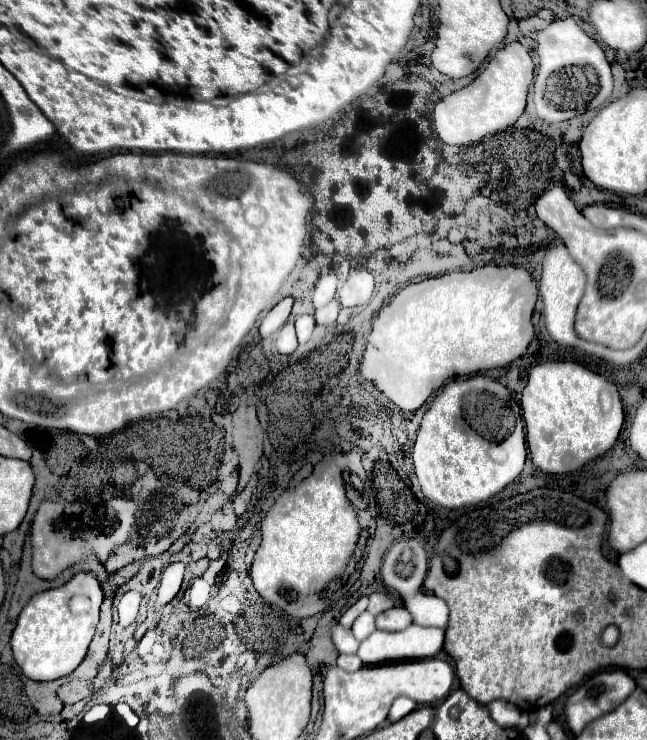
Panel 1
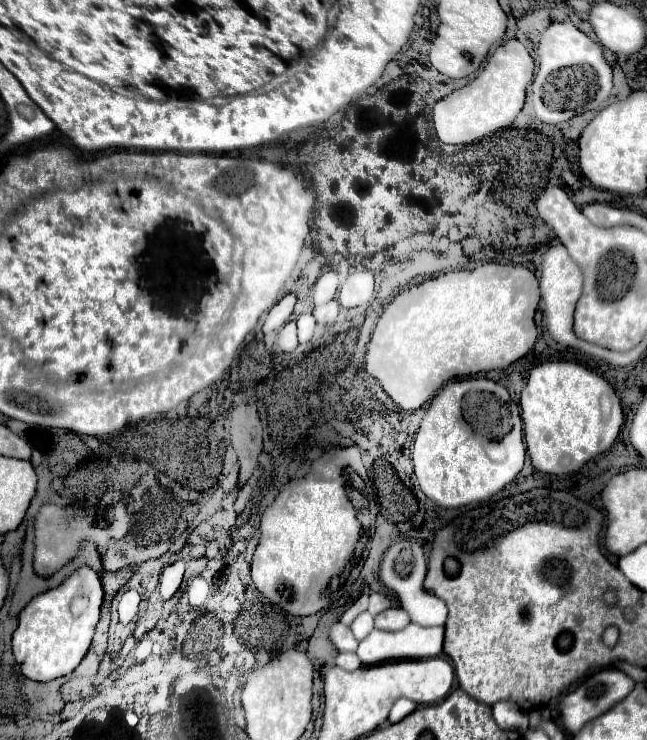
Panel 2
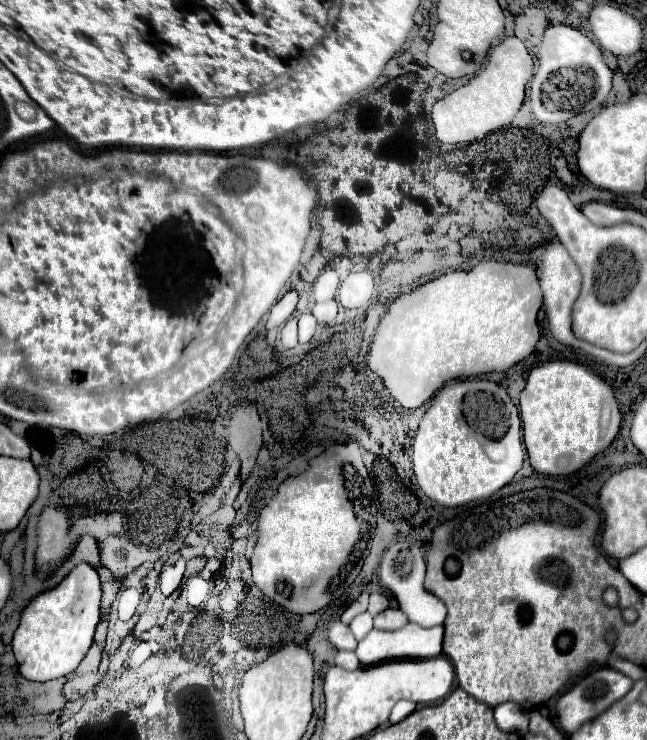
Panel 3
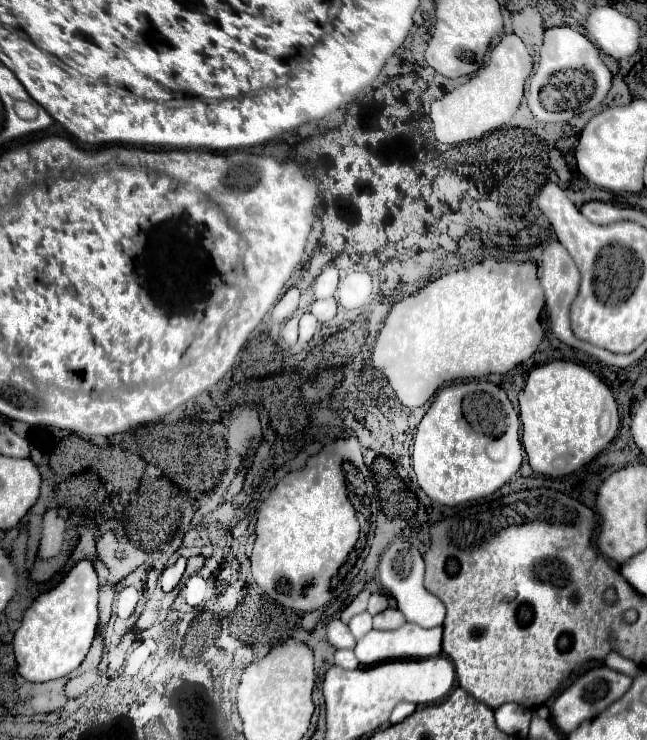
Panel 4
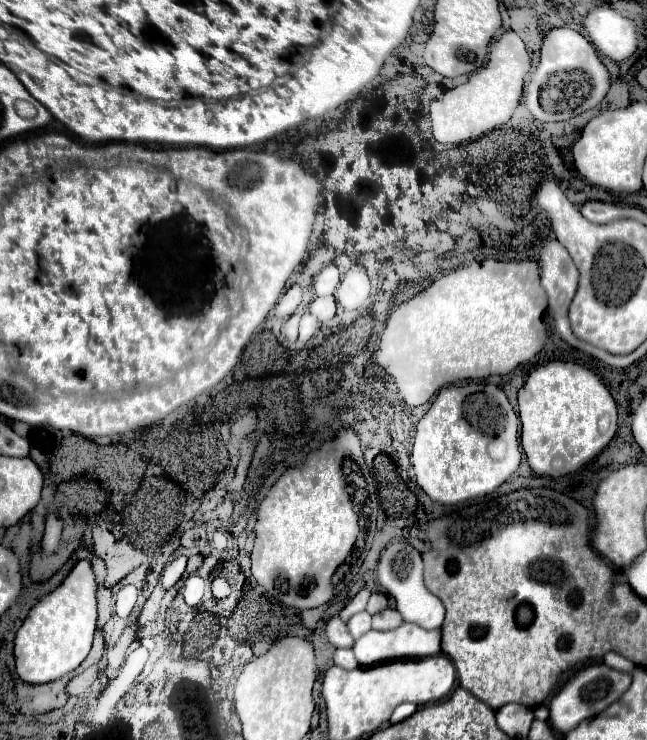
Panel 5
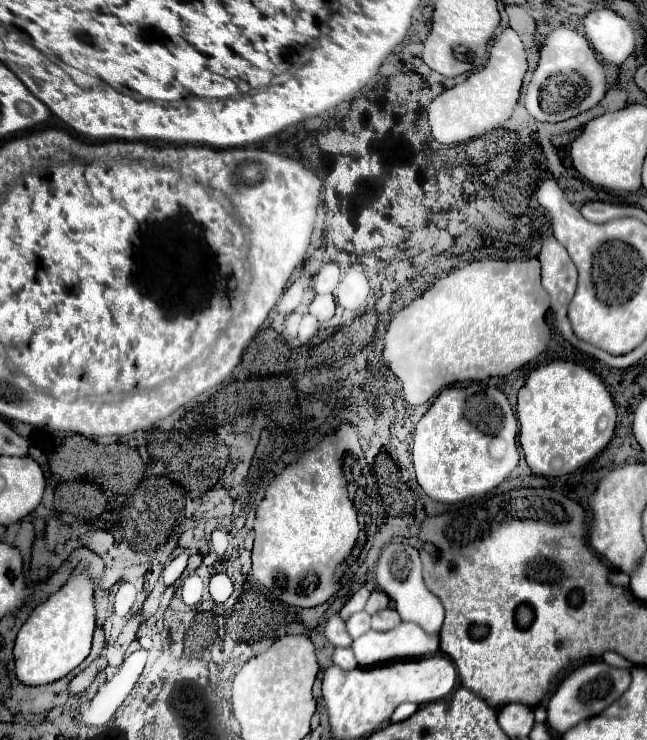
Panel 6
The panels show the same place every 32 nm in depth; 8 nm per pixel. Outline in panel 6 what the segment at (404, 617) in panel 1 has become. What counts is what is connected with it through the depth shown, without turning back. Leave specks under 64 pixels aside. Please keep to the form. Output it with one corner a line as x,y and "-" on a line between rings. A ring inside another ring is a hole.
392,608
380,610
380,612
376,612
376,614
372,616
372,628
374,628
374,630
378,630
378,632
392,630
392,628
396,628
400,622
402,622
402,620
400,620
398,612
396,612
396,610
392,610

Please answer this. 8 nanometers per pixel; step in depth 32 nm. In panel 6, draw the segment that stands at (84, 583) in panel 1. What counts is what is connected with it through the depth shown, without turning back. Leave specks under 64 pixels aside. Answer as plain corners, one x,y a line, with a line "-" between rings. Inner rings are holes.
80,564
72,572
70,580
46,602
36,606
30,618
20,628
14,644
16,678
24,686
40,686
64,678
90,654
94,628
96,628
94,584
88,580
86,570

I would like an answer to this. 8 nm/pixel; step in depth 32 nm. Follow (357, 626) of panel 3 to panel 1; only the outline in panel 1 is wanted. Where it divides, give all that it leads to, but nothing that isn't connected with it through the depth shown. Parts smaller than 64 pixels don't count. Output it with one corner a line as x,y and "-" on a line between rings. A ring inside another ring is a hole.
362,612
352,624
352,632
356,640
364,640
372,630
376,630
376,626
374,626
374,616
370,612

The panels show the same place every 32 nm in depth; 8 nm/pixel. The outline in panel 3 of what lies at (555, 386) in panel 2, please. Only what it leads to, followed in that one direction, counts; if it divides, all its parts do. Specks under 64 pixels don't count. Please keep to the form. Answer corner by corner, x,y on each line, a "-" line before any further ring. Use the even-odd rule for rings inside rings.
566,360
546,362
530,372
526,388
520,392
520,418
524,428
524,446
532,468
540,474
550,474
550,476
572,474
584,464
588,464
596,454
604,452
610,446
622,422
622,414
612,388
594,372
-
586,380
592,380
592,386
576,386
578,382
582,384

